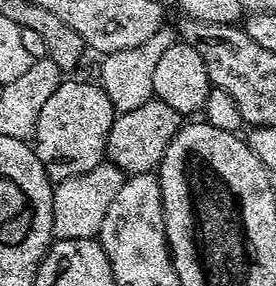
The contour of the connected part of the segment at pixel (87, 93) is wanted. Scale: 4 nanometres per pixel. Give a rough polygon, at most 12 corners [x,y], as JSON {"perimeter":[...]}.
{"perimeter":[[63,80],[33,145],[52,183],[105,161],[117,111],[102,85]]}

